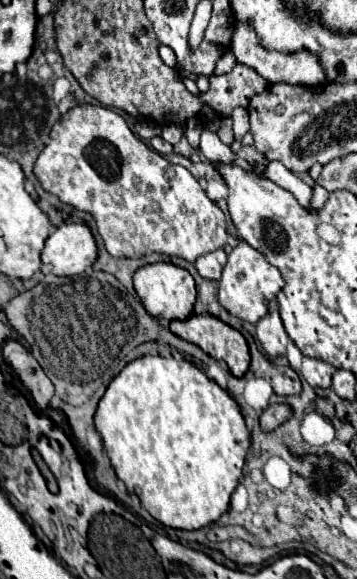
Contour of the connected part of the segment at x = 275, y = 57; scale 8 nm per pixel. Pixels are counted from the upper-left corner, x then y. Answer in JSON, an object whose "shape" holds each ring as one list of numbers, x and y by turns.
{"shape":[[236,23,236,31,234,31,234,37,232,37,232,53,236,55,238,61,252,65,252,69,256,69,270,85,274,85,274,83,320,85,324,81,324,69,320,69,320,63,316,61,316,57,312,57,312,53,308,53,308,51,292,53,292,55,272,53,256,41,256,33,252,33,252,27,244,25,244,23]]}

